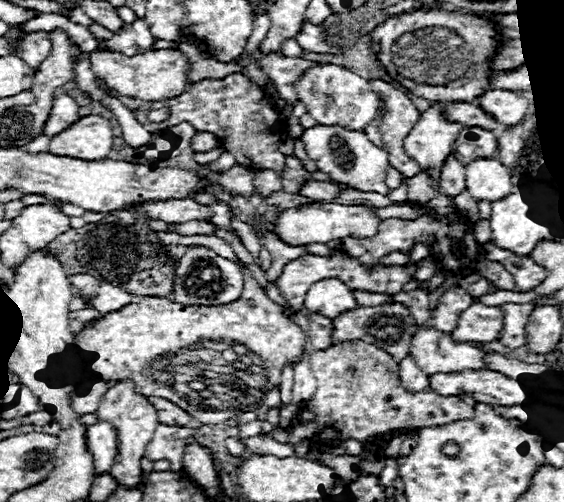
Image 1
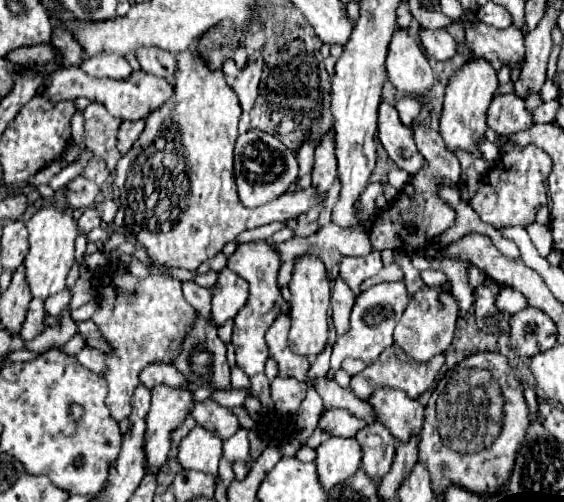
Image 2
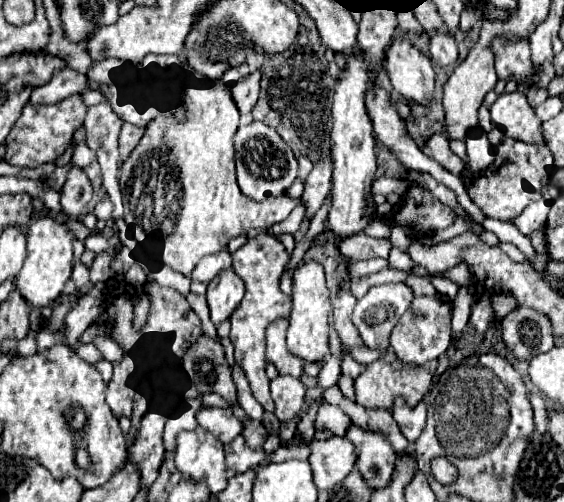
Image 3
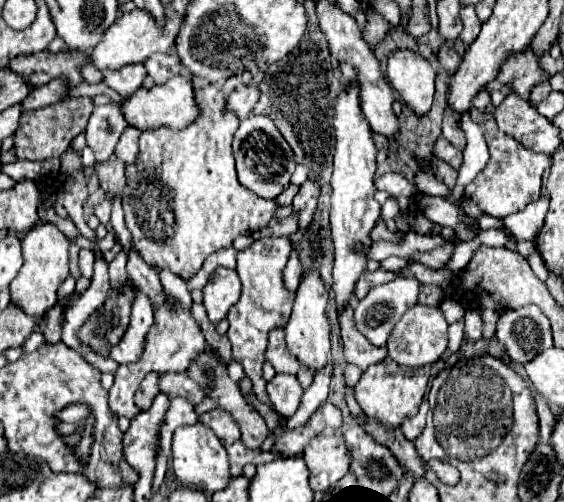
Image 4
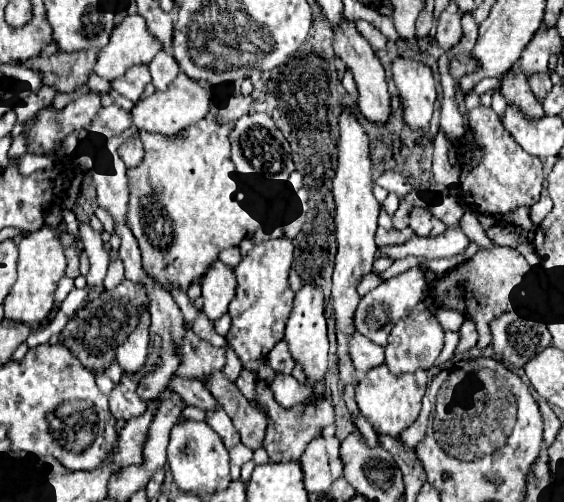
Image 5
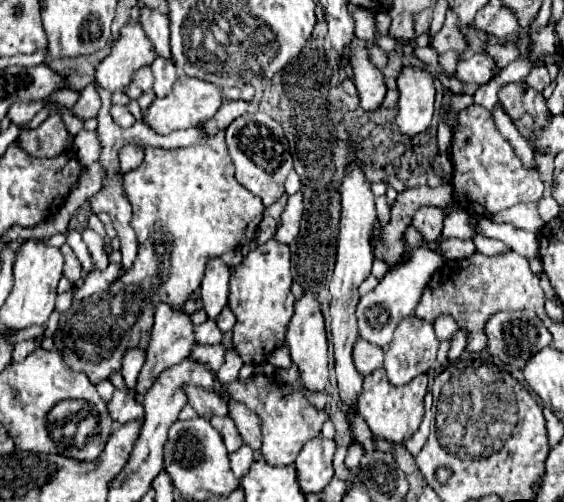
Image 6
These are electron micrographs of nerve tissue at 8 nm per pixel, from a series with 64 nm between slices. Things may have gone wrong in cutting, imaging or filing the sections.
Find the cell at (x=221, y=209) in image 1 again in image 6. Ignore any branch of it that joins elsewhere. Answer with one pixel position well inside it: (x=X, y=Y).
(x=186, y=206)

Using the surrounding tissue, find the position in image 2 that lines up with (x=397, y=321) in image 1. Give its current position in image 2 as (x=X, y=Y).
(x=206, y=362)

